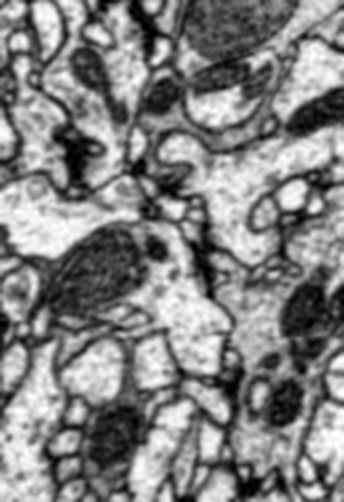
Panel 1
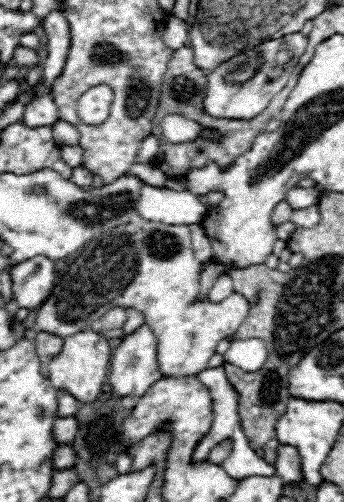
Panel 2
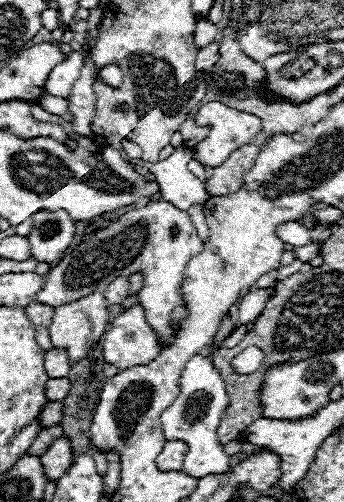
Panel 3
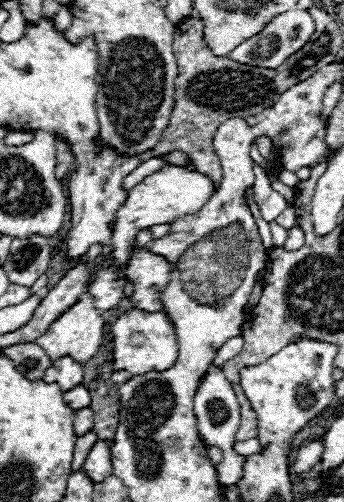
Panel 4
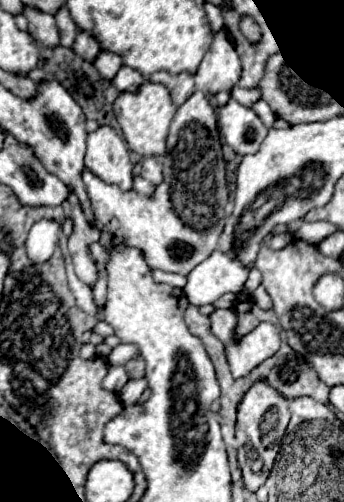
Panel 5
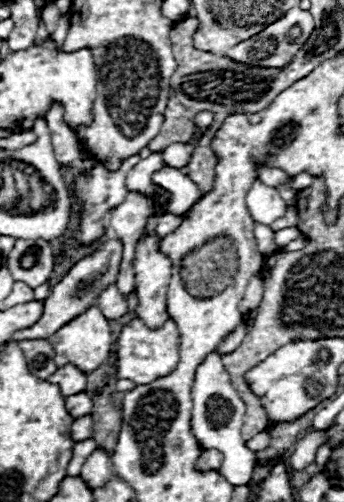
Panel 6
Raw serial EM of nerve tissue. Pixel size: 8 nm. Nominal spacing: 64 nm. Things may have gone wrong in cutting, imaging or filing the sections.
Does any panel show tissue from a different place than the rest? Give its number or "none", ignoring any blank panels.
none

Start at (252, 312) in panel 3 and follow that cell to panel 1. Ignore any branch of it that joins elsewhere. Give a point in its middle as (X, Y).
(153, 267)

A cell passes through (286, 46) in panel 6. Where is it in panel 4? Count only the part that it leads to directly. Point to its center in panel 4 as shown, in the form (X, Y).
(290, 33)

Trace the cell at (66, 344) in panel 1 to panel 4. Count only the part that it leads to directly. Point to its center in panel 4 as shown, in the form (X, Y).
(32, 361)

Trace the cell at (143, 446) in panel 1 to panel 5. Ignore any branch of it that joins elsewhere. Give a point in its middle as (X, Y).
(12, 50)

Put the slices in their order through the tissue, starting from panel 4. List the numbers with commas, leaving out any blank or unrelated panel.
4, 6, 3, 5, 2, 1

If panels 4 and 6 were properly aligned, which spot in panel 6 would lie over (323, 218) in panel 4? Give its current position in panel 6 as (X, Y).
(328, 217)

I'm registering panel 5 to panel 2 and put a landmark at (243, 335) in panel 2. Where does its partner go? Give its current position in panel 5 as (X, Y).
(59, 247)

